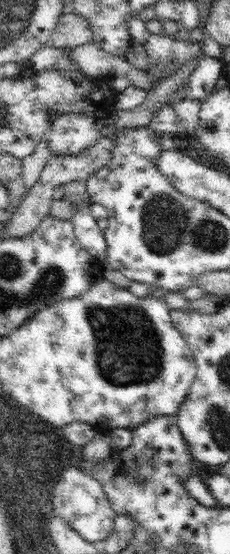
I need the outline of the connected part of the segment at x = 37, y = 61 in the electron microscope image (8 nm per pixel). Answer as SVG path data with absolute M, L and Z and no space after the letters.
M46 45L33 53L30 61L36 72L46 72L47 69L54 69L54 71L68 76L68 79L80 86L85 81L85 75L81 73L81 69L70 57L72 57L71 47L58 48Z

